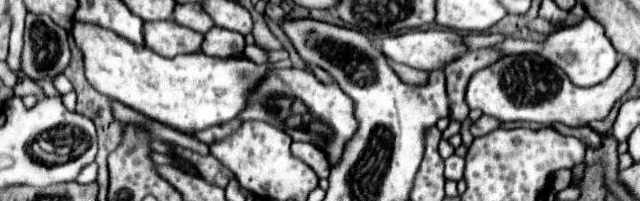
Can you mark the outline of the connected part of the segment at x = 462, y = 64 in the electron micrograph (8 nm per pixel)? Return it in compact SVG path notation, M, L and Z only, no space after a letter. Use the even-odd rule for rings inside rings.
M479 49L479 51L467 51L465 55L461 55L459 59L451 61L447 67L445 67L445 79L447 79L447 97L449 97L449 121L465 121L467 115L469 115L469 107L465 103L465 87L467 87L467 81L469 77L477 71L477 69L483 69L485 65L491 65L499 59L499 53L491 51L491 49Z

